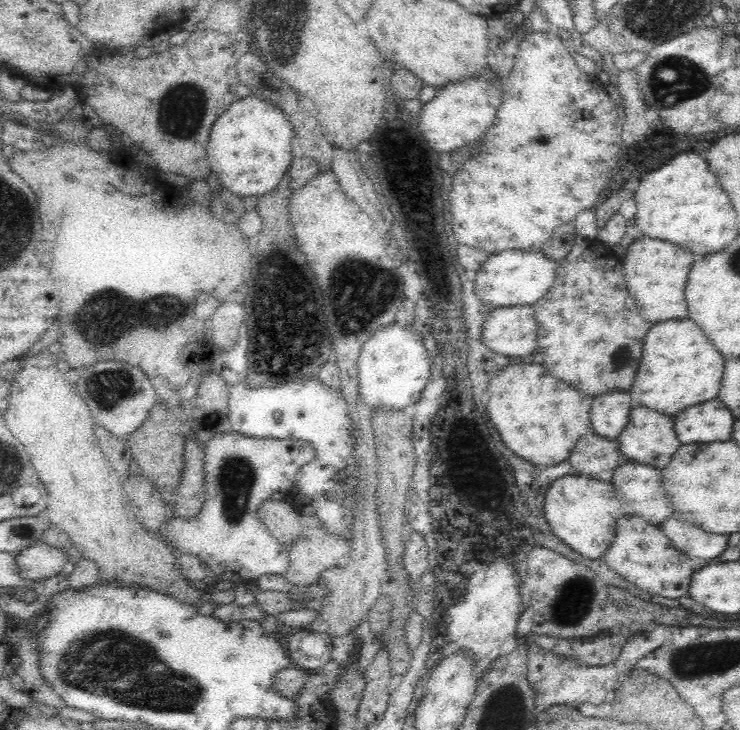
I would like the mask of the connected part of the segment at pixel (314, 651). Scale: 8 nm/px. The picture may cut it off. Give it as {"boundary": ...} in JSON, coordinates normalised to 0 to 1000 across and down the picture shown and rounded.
{"boundary":[[[407,863],[389,873],[389,896],[396,912],[411,916],[436,915],[446,907],[449,877],[442,868]]]}

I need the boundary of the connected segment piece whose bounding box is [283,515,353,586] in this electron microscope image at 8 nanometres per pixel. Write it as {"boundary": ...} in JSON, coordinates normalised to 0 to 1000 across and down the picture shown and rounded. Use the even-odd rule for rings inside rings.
{"boundary":[[[405,705],[404,721],[404,741],[389,748],[391,775],[382,789],[392,800],[416,803],[426,799],[436,781],[461,775],[468,770],[477,752],[470,745],[473,740],[465,740],[457,733],[441,730],[438,718],[424,705]]]}

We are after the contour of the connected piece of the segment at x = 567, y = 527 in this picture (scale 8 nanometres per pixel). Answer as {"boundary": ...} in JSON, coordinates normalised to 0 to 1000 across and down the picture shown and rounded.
{"boundary":[[[782,649],[753,655],[745,663],[734,689],[739,716],[746,721],[749,732],[789,764],[811,764],[827,745],[832,715],[838,710],[838,688],[830,666],[824,660],[808,660]]]}

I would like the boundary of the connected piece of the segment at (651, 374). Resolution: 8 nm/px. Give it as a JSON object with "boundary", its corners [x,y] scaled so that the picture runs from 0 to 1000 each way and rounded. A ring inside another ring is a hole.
{"boundary":[[[905,438],[878,449],[870,466],[870,488],[865,507],[851,532],[854,559],[876,556],[892,567],[914,570],[914,562],[927,562],[935,553],[962,548],[973,537],[978,510],[976,485],[949,460],[949,452],[935,438]]]}

